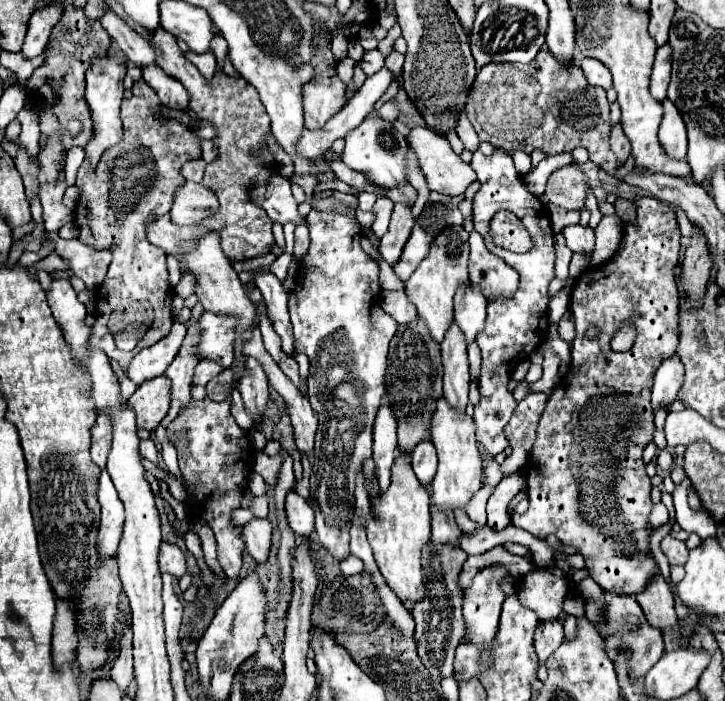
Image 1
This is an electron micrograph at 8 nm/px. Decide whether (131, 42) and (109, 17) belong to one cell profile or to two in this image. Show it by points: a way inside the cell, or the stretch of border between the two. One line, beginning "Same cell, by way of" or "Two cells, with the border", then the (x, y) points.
Same cell, by way of (128, 37)

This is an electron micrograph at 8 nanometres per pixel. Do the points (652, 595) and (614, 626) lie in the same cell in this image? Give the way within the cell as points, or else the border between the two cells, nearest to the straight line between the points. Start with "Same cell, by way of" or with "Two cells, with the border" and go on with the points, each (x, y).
Two cells, with the border (635, 595), (649, 624), (662, 631)

